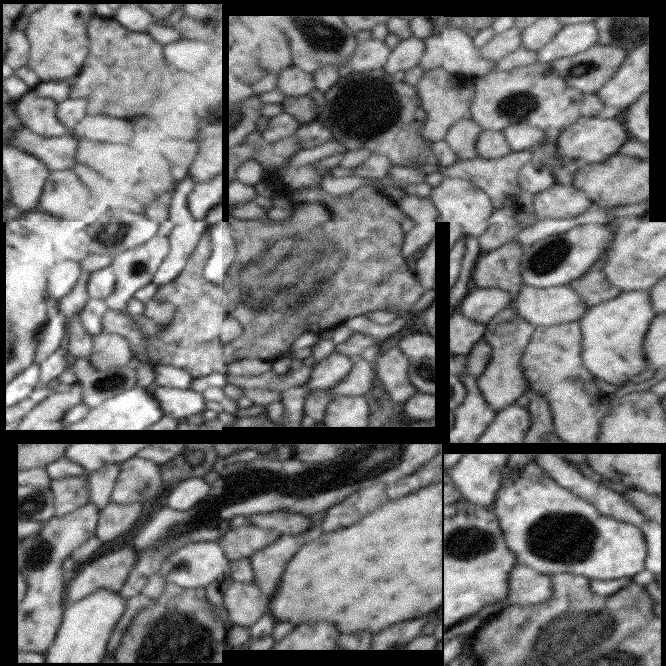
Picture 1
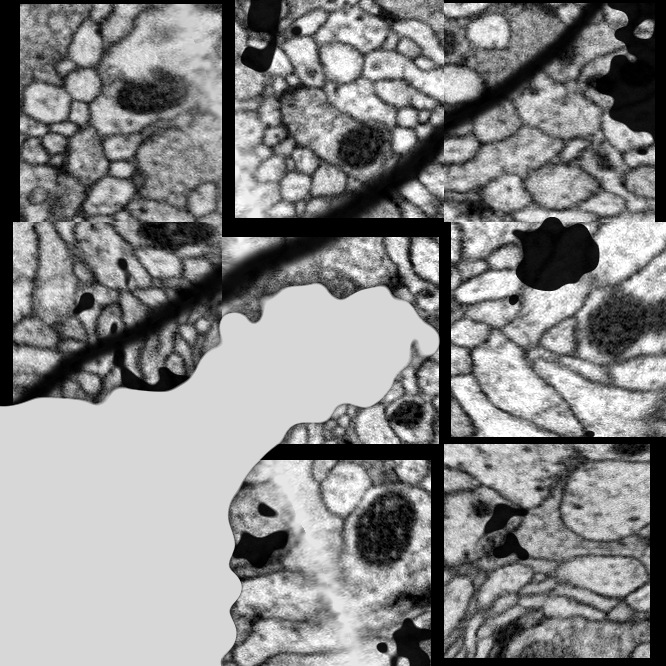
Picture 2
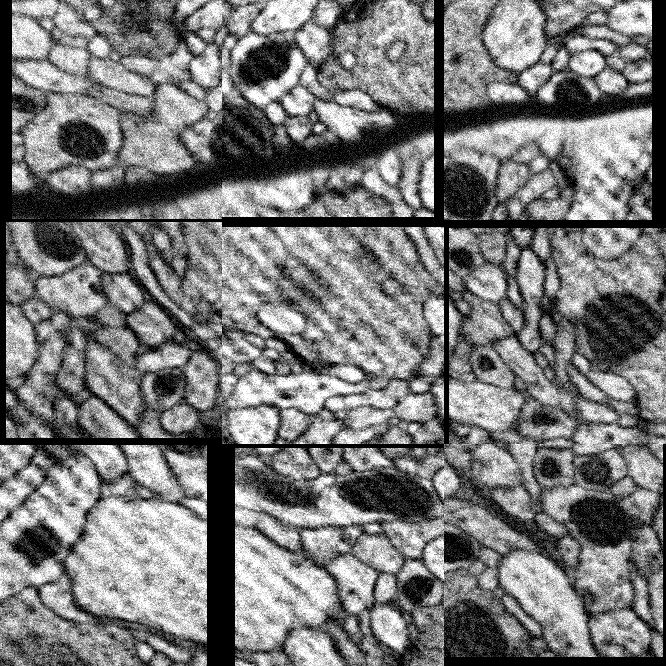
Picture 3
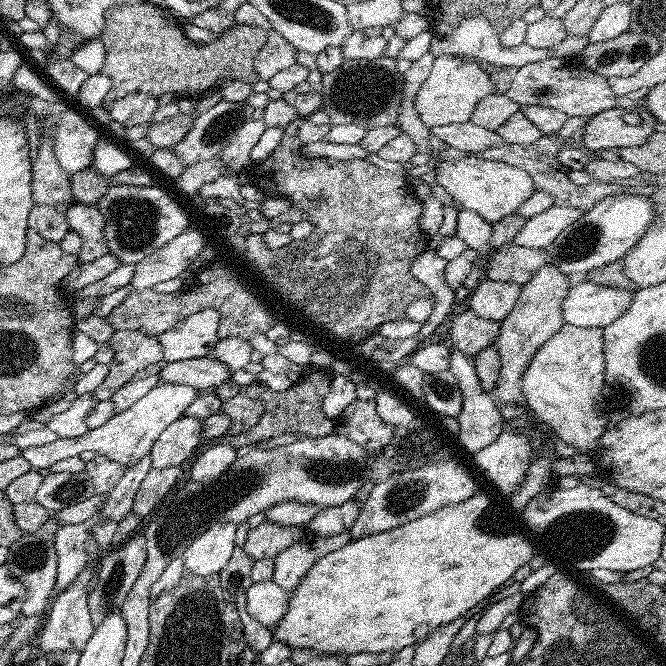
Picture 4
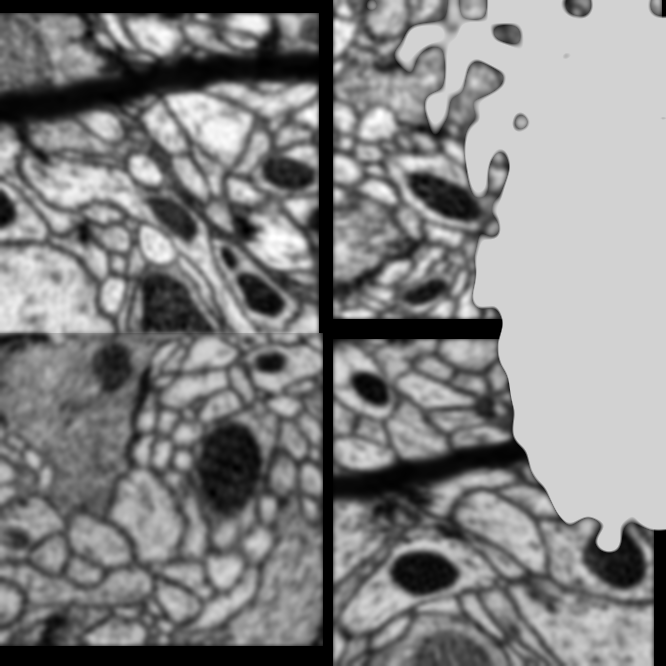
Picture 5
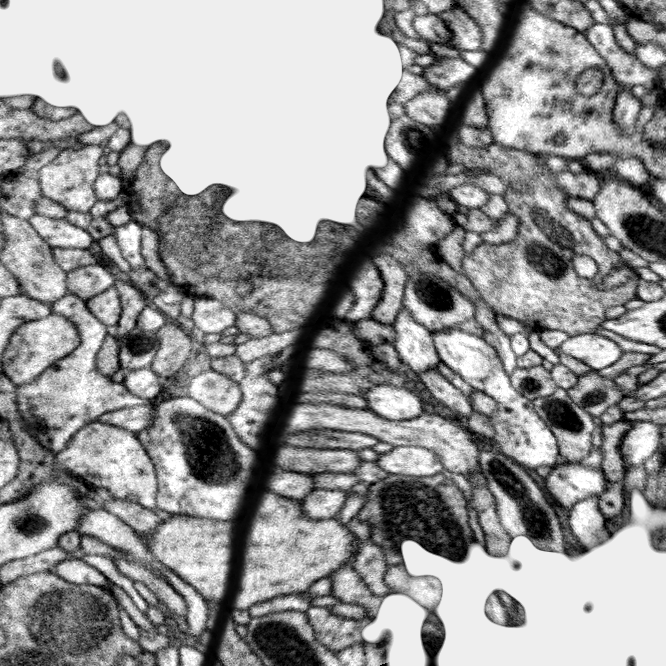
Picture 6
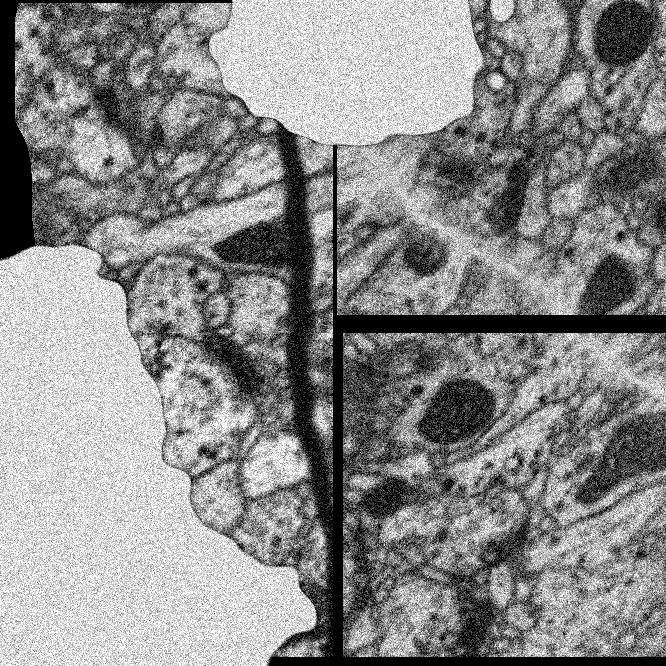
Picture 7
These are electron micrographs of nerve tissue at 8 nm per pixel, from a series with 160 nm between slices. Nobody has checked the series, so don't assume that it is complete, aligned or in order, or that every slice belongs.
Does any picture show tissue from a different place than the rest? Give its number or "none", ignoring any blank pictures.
7

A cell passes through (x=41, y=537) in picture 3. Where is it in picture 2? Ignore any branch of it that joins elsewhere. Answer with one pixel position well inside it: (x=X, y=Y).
(x=614, y=576)

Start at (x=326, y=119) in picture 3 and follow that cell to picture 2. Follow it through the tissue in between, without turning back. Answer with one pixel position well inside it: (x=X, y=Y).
(x=214, y=222)

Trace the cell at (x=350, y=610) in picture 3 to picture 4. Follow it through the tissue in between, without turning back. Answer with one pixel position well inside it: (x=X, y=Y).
(x=290, y=569)

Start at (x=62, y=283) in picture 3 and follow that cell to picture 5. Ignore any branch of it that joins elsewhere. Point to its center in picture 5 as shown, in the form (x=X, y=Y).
(x=371, y=457)

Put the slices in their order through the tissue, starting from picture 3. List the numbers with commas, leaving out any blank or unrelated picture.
3, 1, 4, 5, 6, 2

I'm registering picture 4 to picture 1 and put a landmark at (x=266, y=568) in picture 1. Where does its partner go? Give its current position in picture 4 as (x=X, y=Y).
(x=294, y=574)

